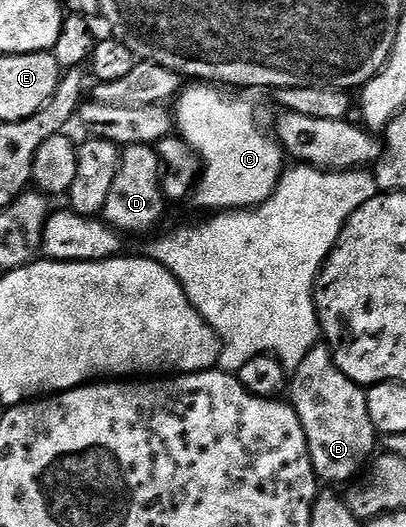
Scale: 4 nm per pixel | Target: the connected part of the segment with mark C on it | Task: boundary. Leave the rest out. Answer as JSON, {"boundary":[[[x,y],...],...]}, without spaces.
{"boundary":[[[192,83],[175,98],[174,121],[179,136],[195,149],[201,171],[194,198],[204,211],[251,209],[261,205],[276,189],[286,168],[281,142],[268,137],[260,113],[240,97],[227,97],[225,90],[208,83]]]}

